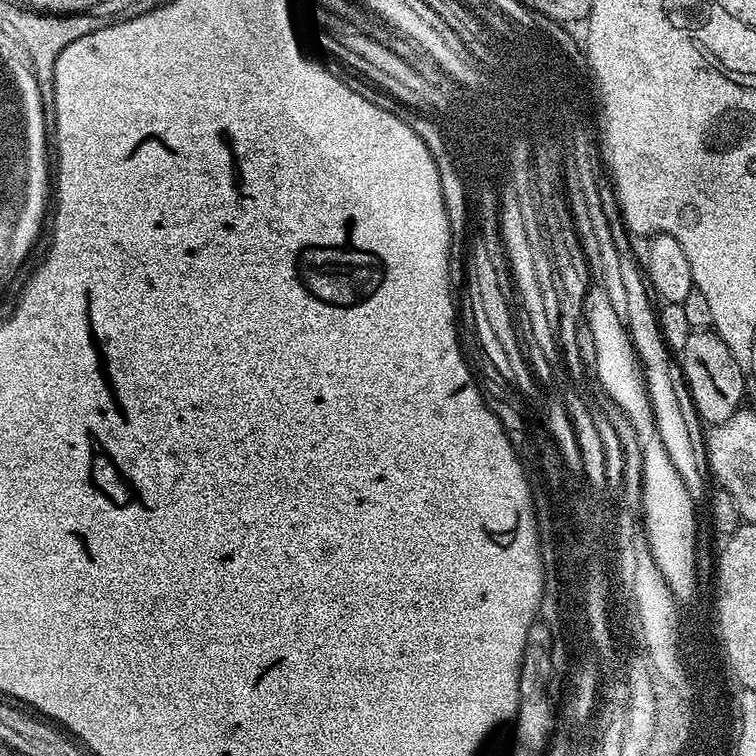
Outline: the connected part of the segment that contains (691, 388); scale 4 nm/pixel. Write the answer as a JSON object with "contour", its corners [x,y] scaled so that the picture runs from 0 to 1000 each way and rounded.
{"contour":[[[917,438],[913,447],[907,447],[907,458],[897,467],[897,487],[905,491],[905,503],[910,507],[910,519],[915,522],[915,534],[921,538],[921,545],[933,556],[933,562],[946,563],[960,558],[980,538],[979,534],[987,525],[987,504],[984,492],[976,484],[971,468],[960,458],[960,452],[954,444],[948,444],[946,438],[926,439]]]}

